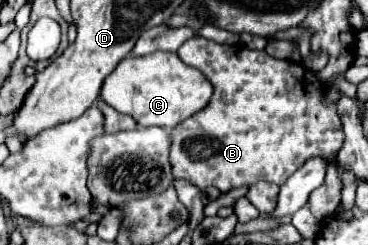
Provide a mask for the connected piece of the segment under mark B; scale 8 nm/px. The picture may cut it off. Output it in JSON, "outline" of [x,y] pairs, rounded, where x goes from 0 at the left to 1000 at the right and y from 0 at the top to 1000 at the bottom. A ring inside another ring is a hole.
{"outline":[[[516,155],[484,196],[484,229],[560,302],[582,351],[582,384],[565,433],[527,473],[505,482],[467,531],[462,669],[473,727],[505,727],[538,767],[587,759],[614,784],[658,751],[696,751],[707,735],[772,751],[837,645],[880,637],[908,653],[935,580],[929,498],[913,465],[913,433],[880,433],[880,351],[842,286],[793,245],[750,245],[723,212],[674,204],[658,180],[592,180],[549,155]]]}

